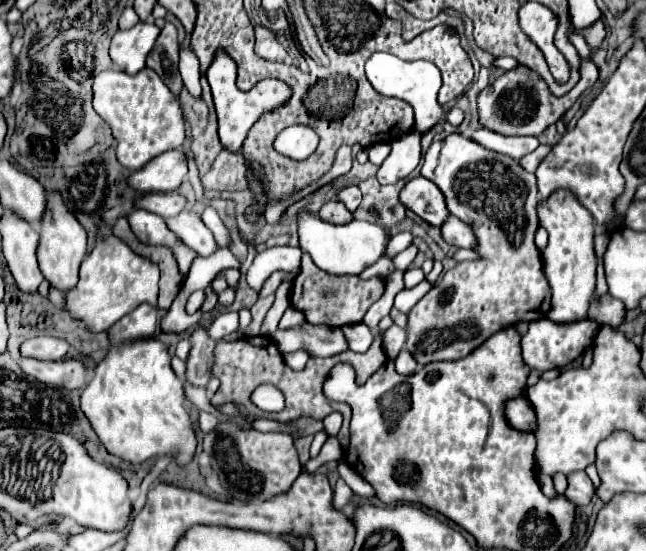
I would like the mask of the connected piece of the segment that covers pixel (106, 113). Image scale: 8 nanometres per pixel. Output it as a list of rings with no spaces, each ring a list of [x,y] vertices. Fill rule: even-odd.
[[[151,68],[129,76],[121,70],[105,70],[93,78],[93,108],[109,124],[117,140],[116,157],[129,170],[143,168],[151,158],[181,148],[185,142],[185,126],[181,104]]]

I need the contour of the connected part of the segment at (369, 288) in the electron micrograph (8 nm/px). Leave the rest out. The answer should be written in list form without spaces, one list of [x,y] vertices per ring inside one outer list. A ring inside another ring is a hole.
[[[303,254],[301,272],[297,280],[301,280],[301,292],[293,294],[291,304],[299,306],[299,310],[305,314],[306,321],[311,324],[351,324],[353,320],[363,320],[365,312],[369,310],[369,304],[379,300],[379,296],[383,294],[381,278],[361,280],[359,276],[351,274],[335,276],[317,268],[307,254]]]

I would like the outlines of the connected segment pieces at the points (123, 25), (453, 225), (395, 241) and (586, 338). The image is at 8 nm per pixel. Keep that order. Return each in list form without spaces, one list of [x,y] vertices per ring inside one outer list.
[[[129,6],[129,8],[123,10],[123,14],[121,14],[121,18],[119,18],[119,28],[121,28],[121,30],[129,30],[129,28],[133,28],[137,22],[139,22],[139,16],[137,16],[135,10]]]
[[[449,216],[445,220],[445,224],[441,226],[441,232],[443,232],[445,242],[449,242],[453,246],[469,248],[469,250],[477,248],[477,236],[473,234],[473,228],[455,216]]]
[[[399,232],[397,236],[391,238],[389,248],[393,248],[393,252],[399,254],[399,252],[403,252],[405,248],[409,248],[411,244],[413,244],[413,234],[411,234],[411,232]]]
[[[547,318],[533,320],[533,322],[529,322],[529,332],[521,338],[523,362],[531,370],[539,370],[539,372],[551,370],[551,368],[561,368],[561,366],[573,362],[585,350],[585,346],[593,342],[597,330],[599,330],[599,324],[593,320],[581,320],[581,322],[569,324],[569,326],[553,324]]]

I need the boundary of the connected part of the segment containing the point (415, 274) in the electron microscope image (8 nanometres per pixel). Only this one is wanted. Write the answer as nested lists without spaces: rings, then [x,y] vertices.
[[[409,268],[409,270],[405,270],[405,274],[403,274],[405,288],[413,288],[413,286],[417,286],[423,278],[425,278],[423,270],[417,270],[417,268]]]

